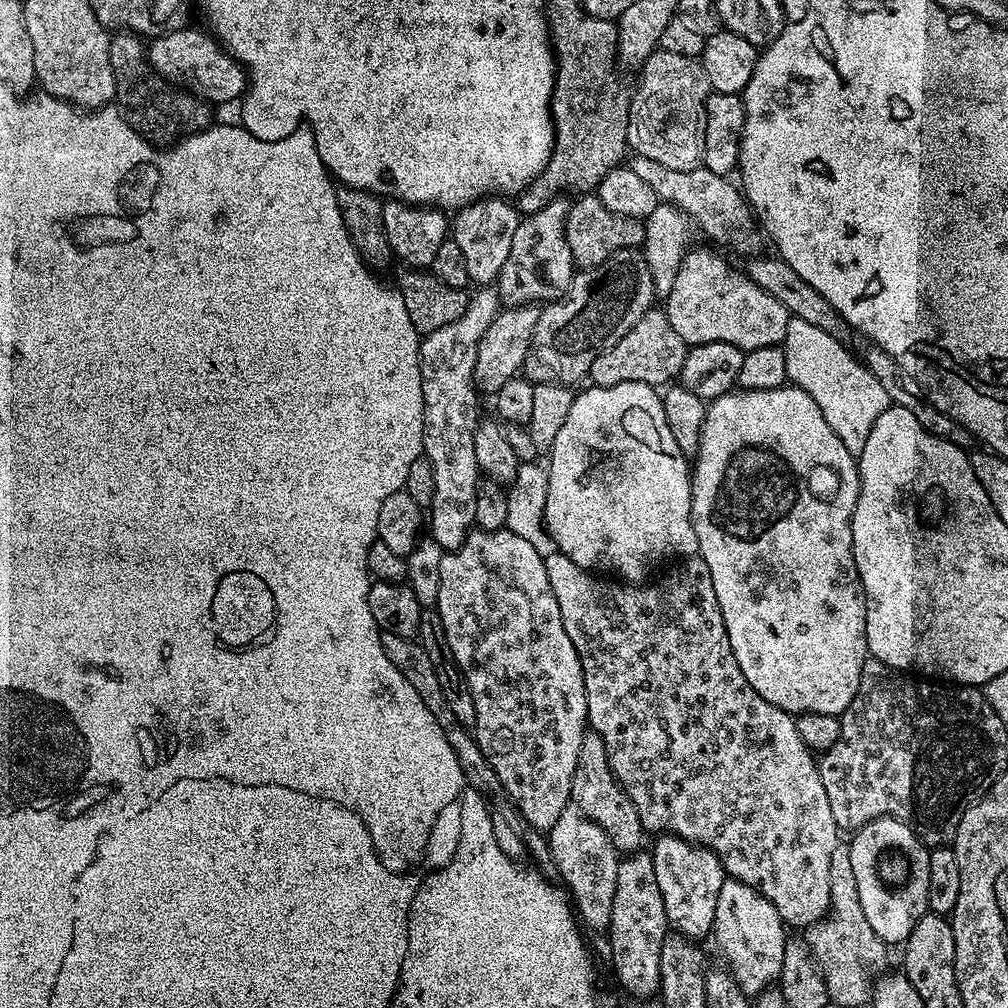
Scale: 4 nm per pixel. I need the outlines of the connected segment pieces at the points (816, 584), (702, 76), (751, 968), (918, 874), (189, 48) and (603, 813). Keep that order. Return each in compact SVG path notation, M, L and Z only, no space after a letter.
M785 386L774 390L733 390L727 392L725 396L719 396L717 400L711 401L707 405L707 410L708 413L702 426L700 445L690 468L692 474L692 525L694 534L698 538L698 555L706 562L706 567L710 570L710 582L714 582L714 594L718 594L718 606L722 610L722 622L726 622L730 650L734 650L734 658L738 658L738 666L742 670L742 674L746 674L746 682L750 682L750 686L754 690L758 690L758 694L762 694L762 698L766 698L766 702L778 706L783 712L793 714L809 712L810 714L830 714L839 717L846 710L846 706L850 706L850 702L854 702L854 694L858 694L860 689L862 666L870 658L866 642L866 598L852 549L852 515L860 493L860 469L857 457L850 450L846 450L846 446L842 446L842 438L838 438L838 434L834 434L834 430L826 423L826 417L822 415L822 410L818 410L818 402L814 402L814 398L810 398L810 394L806 394L806 390L795 386Z
M663 50L653 52L639 69L640 85L635 85L632 105L628 108L628 147L637 156L654 158L670 170L694 170L704 163L706 142L706 98L710 91L704 67L699 59Z
M724 879L722 890L718 890L718 907L714 910L714 926L710 936L711 939L716 939L716 944L720 947L721 954L724 955L723 967L728 969L734 982L749 998L755 998L761 990L771 988L779 981L786 942L790 939L789 933L784 933L784 931L786 931L784 919L763 894L754 890L754 886L746 886L746 882L741 880Z
M883 816L872 820L866 826L855 829L852 844L847 845L850 854L850 866L854 869L854 879L858 882L858 899L862 902L862 911L874 929L874 934L889 946L903 945L914 926L928 912L928 891L930 890L929 849L923 840L914 834L910 826L892 816Z
M189 26L155 37L146 48L152 69L169 84L179 86L213 106L239 101L248 90L247 72L219 42L204 32Z
M585 731L582 738L582 750L578 750L578 766L574 770L571 803L579 808L586 818L598 822L602 830L606 830L606 838L620 854L631 854L641 851L640 844L646 839L642 822L638 818L638 810L634 810L634 802L626 794L626 790L618 782L614 770L610 770L610 758L606 754L606 742L596 732Z

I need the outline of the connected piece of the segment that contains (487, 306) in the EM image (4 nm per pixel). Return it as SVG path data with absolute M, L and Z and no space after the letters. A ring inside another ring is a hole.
M484 286L471 293L466 314L450 326L427 333L420 342L422 398L424 399L424 451L434 474L434 494L430 505L430 536L444 550L462 546L474 530L474 494L482 473L474 458L474 430L478 423L474 383L478 342L501 312L500 294L495 287Z

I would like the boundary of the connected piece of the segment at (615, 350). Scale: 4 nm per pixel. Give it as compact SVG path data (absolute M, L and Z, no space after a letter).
M659 307L649 308L647 314L638 318L638 322L614 346L597 352L590 366L587 379L597 388L618 386L622 382L642 382L653 386L664 386L675 381L682 370L689 345L670 326L667 311Z

